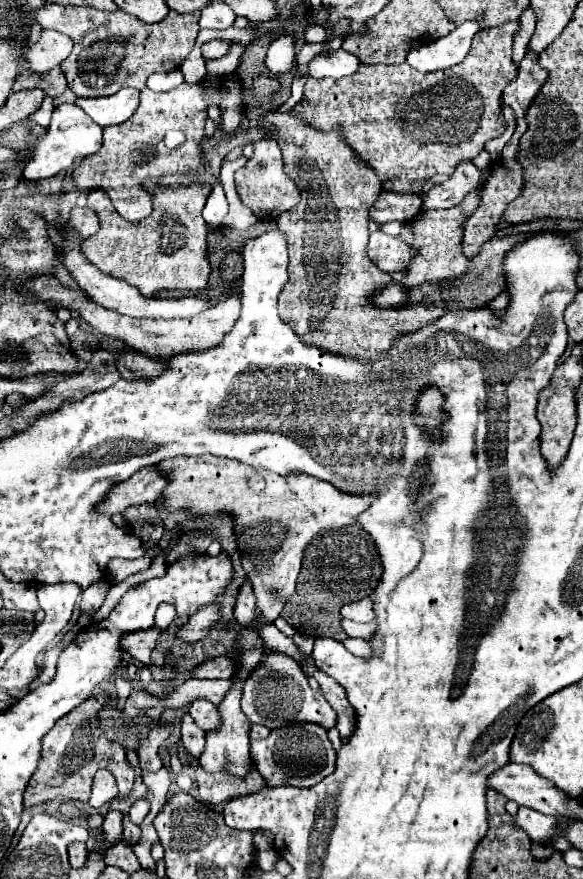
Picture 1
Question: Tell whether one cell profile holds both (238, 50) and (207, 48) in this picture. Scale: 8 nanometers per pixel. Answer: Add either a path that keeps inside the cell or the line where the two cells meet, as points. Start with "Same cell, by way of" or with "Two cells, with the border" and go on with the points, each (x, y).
Two cells, with the border (206, 61), (219, 59), (220, 57), (223, 57), (226, 53), (228, 53), (228, 51), (231, 49), (230, 40)

